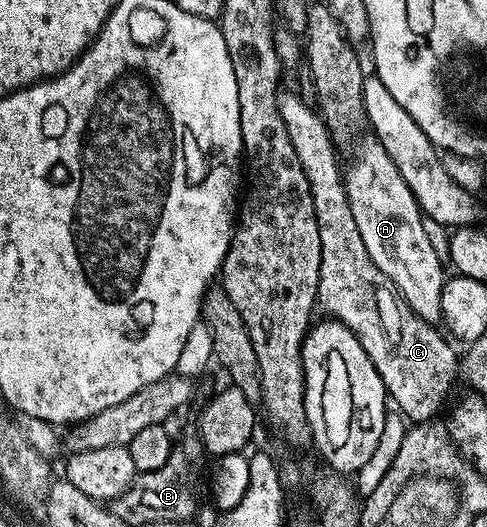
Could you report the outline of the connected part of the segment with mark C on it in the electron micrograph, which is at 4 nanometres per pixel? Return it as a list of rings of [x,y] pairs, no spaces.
[[[285,90],[278,93],[277,107],[279,108],[280,118],[283,120],[285,127],[288,130],[288,135],[291,136],[291,142],[295,147],[295,152],[299,156],[299,164],[303,168],[304,175],[307,176],[308,186],[311,188],[311,198],[313,200],[313,207],[315,208],[315,220],[319,224],[319,248],[320,248],[320,268],[319,268],[319,284],[317,285],[317,303],[318,309],[323,310],[328,317],[341,322],[344,326],[349,326],[355,334],[356,338],[363,345],[363,350],[367,354],[367,358],[371,360],[371,364],[375,365],[375,370],[383,380],[386,395],[390,401],[395,402],[394,406],[410,423],[424,424],[432,421],[438,414],[436,414],[447,398],[447,392],[451,388],[456,378],[460,375],[460,359],[459,354],[456,354],[454,348],[441,336],[442,331],[432,323],[423,320],[417,313],[407,304],[402,293],[399,292],[395,286],[395,282],[391,280],[383,272],[379,272],[379,268],[371,260],[371,256],[367,252],[367,248],[363,248],[363,236],[359,236],[359,228],[355,225],[355,216],[351,216],[351,204],[349,197],[345,191],[345,180],[341,167],[337,162],[337,154],[335,152],[336,141],[334,140],[322,116],[318,111],[313,111],[295,94],[285,92]]]

